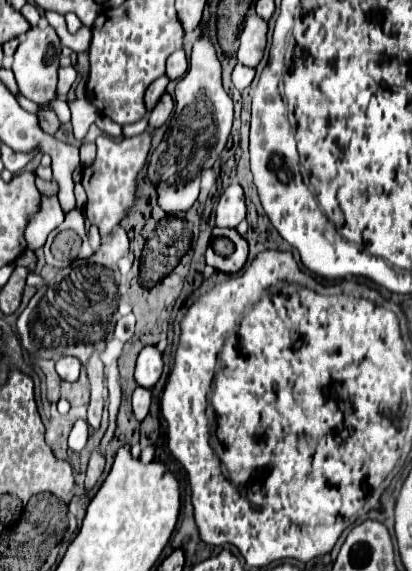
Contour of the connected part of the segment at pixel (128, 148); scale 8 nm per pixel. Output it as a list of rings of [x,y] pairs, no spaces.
[[[143,132],[133,138],[123,138],[121,142],[111,140],[109,136],[97,138],[97,158],[83,170],[83,188],[87,192],[85,220],[99,228],[101,238],[109,238],[111,232],[121,224],[123,218],[131,212],[137,200],[137,178],[139,172],[147,166],[151,154],[151,132]]]

